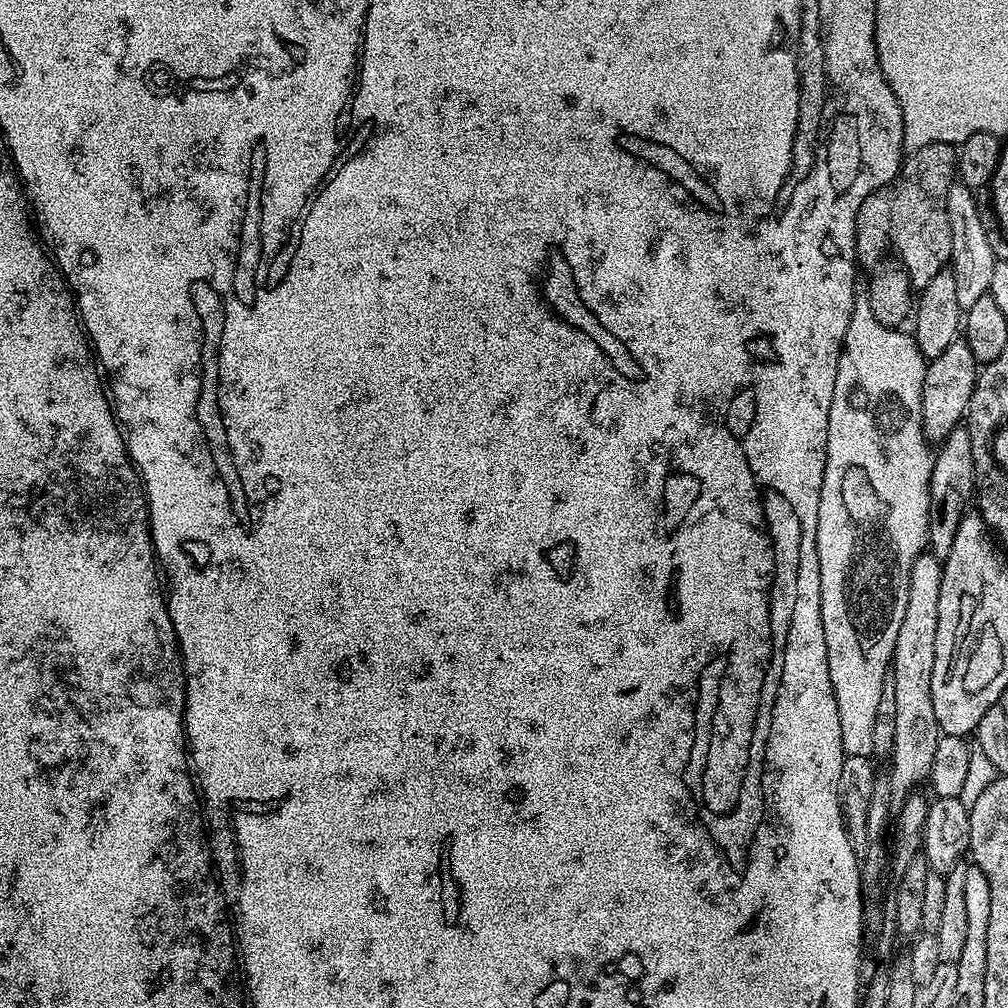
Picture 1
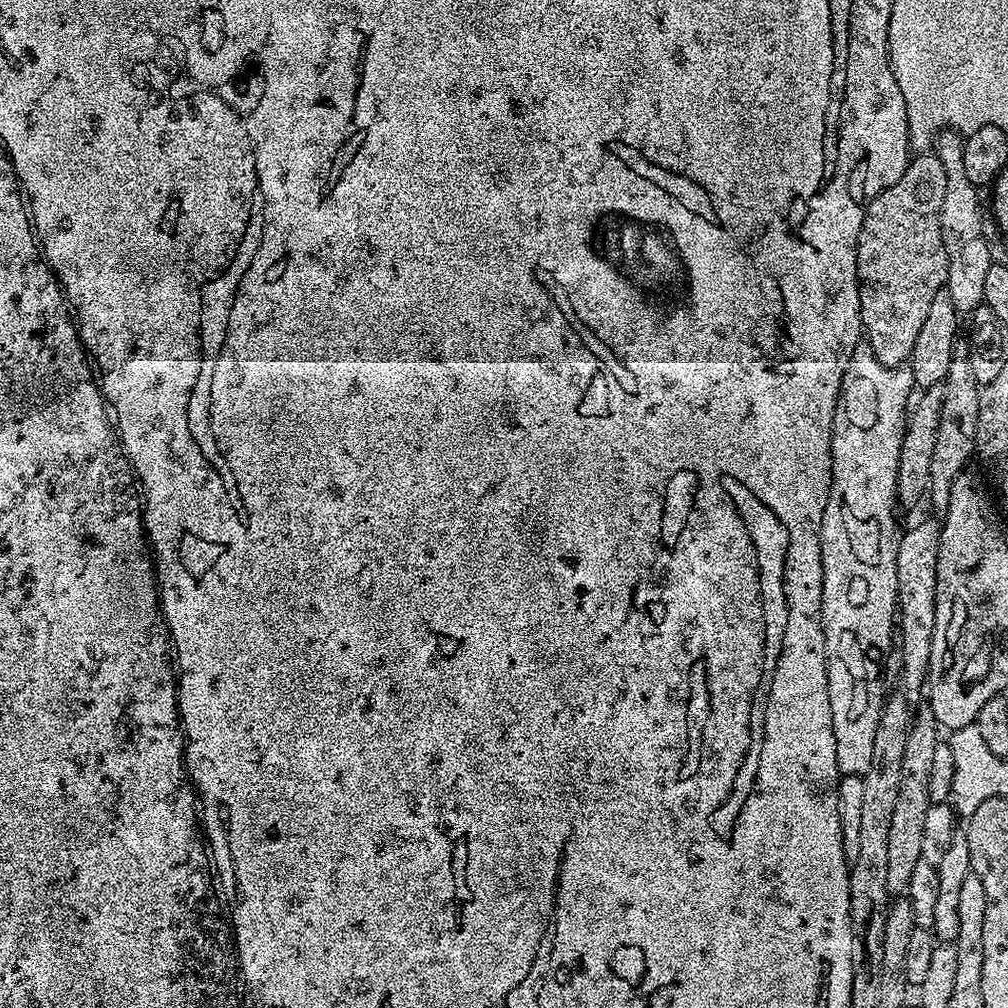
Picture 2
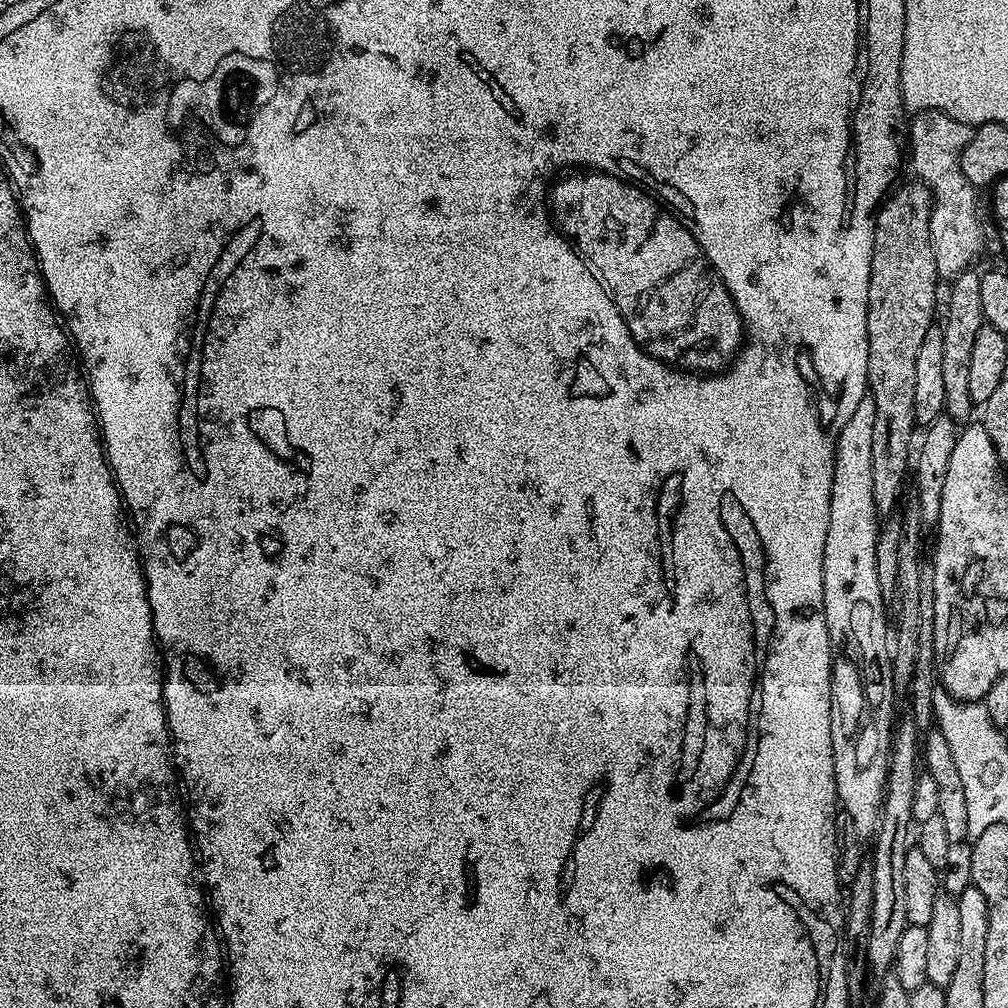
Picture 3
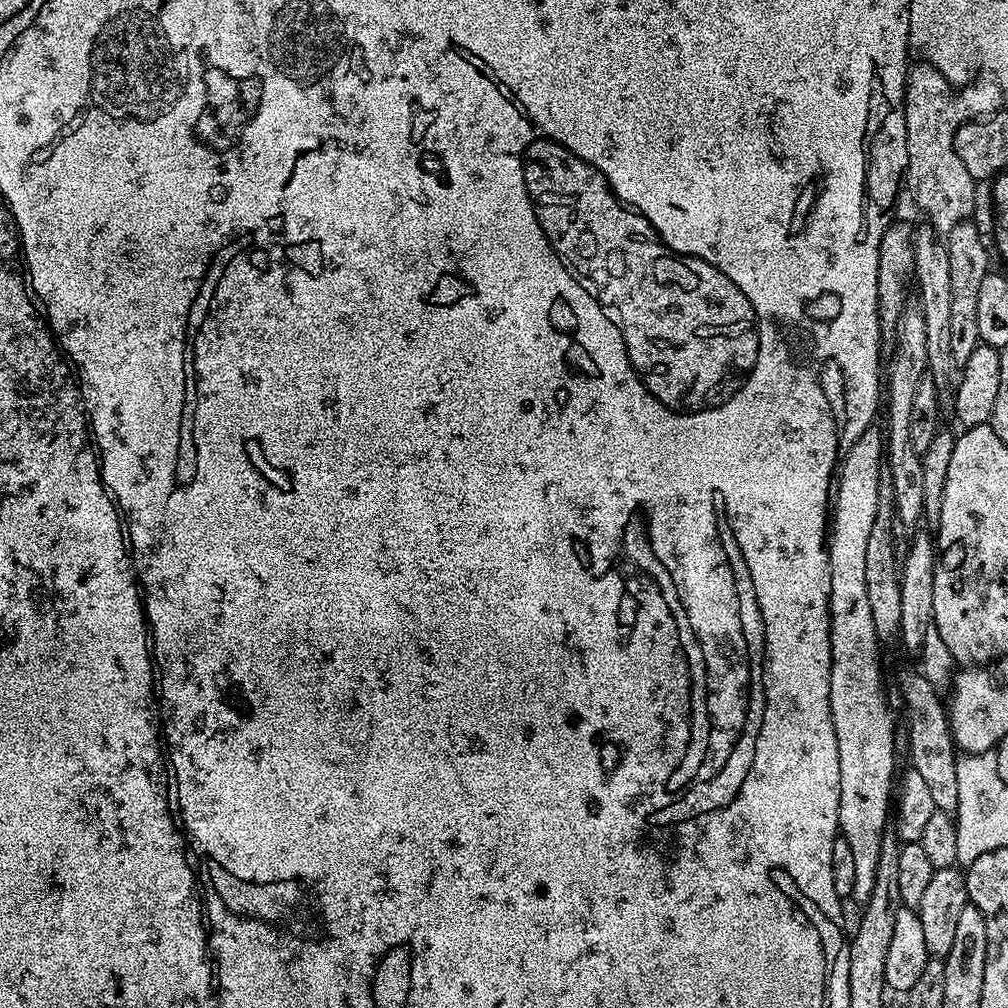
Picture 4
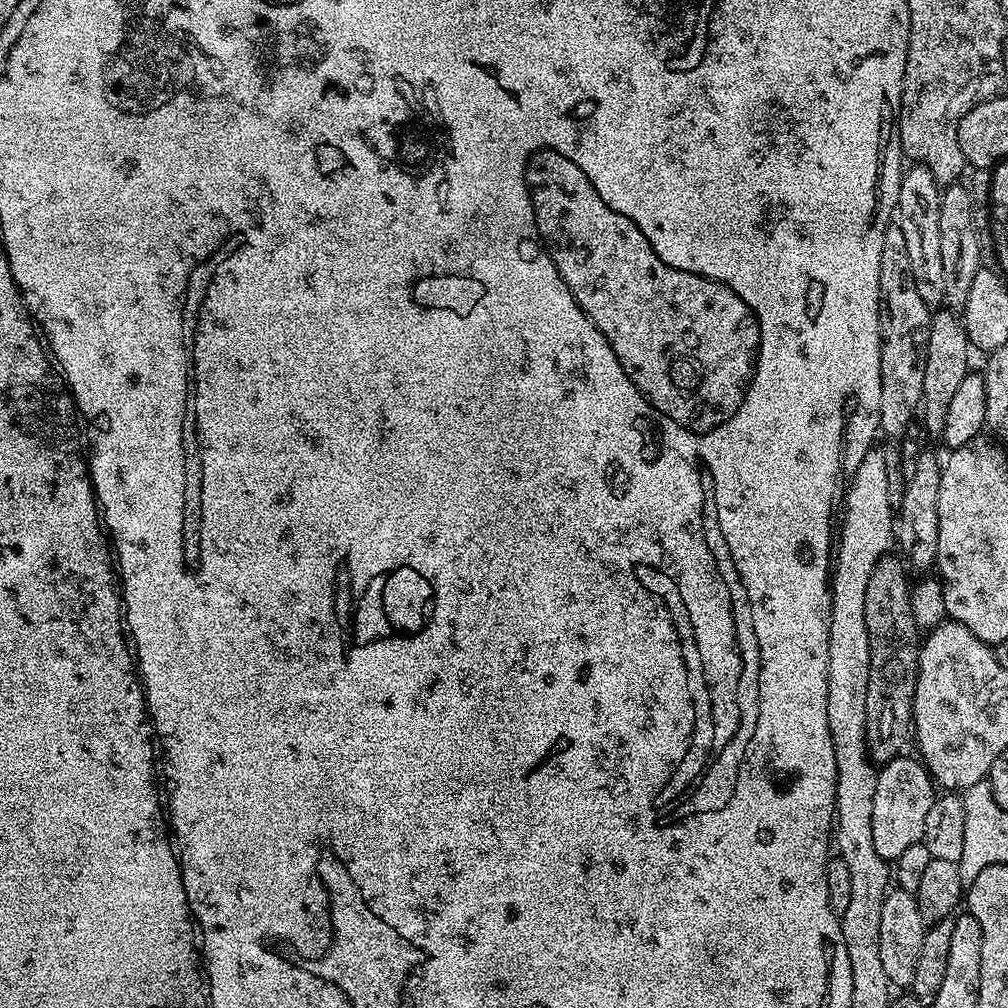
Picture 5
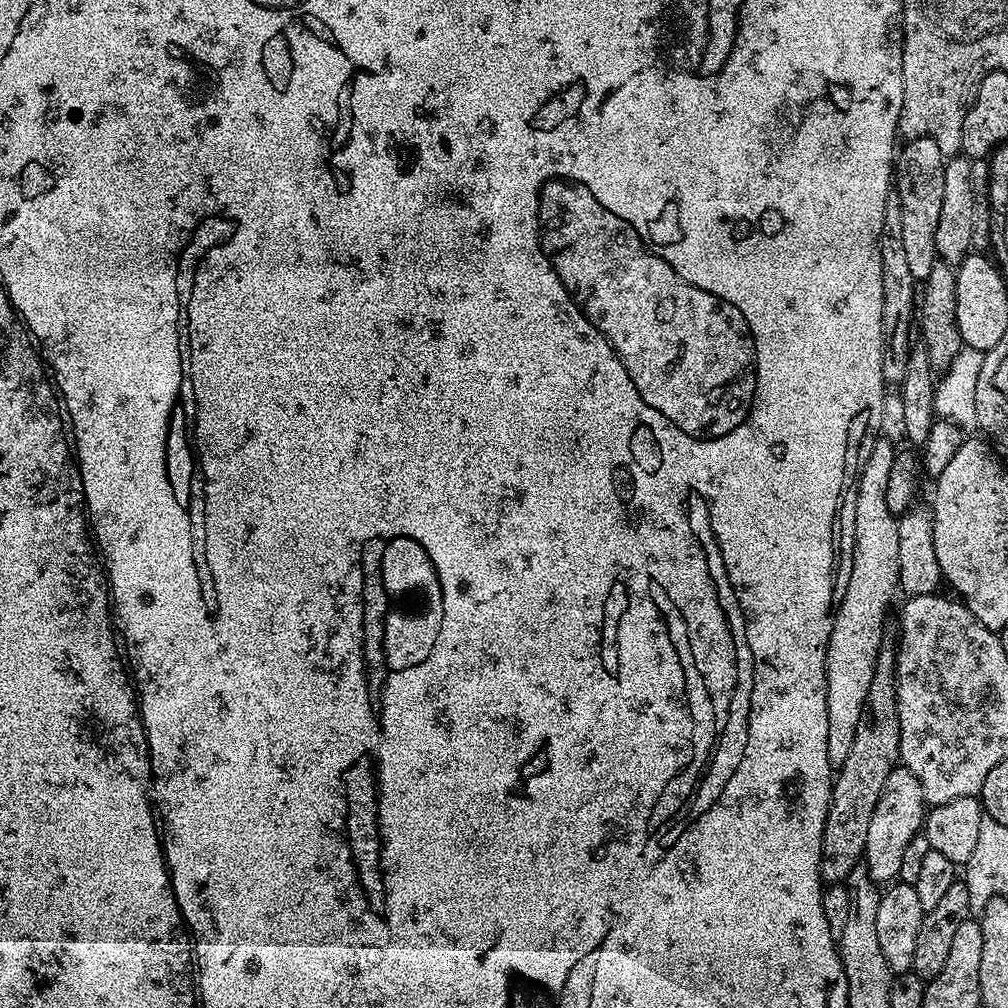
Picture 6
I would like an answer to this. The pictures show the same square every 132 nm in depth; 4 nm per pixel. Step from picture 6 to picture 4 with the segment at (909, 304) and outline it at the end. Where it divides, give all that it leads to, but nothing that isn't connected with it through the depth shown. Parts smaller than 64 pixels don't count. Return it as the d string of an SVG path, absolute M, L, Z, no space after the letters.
M918 306L905 307L900 316L900 323L894 329L896 335L896 349L892 352L892 358L886 362L886 408L888 404L888 434L886 432L886 470L894 482L894 506L896 518L900 519L903 526L909 530L921 527L924 519L923 503L925 501L925 484L922 475L922 460L918 450L914 450L910 443L910 406L914 406L914 394L918 391L918 382L928 371L928 359L926 358L926 322L922 318L922 310Z

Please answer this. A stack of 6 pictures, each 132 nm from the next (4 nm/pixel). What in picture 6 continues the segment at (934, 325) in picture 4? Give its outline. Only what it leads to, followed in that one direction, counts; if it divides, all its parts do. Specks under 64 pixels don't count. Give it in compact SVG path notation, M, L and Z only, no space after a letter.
M914 138L897 151L894 165L894 190L902 210L902 243L910 274L923 282L938 260L934 233L938 231L938 214L942 214L942 186L948 184L944 175L946 158L934 138Z

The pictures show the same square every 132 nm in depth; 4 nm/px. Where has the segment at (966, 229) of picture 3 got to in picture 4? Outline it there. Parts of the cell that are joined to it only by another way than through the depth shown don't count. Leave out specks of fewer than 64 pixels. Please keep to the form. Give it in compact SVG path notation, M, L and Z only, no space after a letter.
M927 62L913 63L906 77L904 86L904 117L906 118L906 154L908 155L908 170L906 173L906 188L912 191L918 207L924 211L923 219L931 224L937 232L946 234L954 230L954 226L965 223L974 210L974 186L976 179L962 166L962 158L954 150L954 134L963 124L972 120L982 120L985 116L992 116L1005 107L1006 94L1000 89L995 79L973 79L971 82L953 87L948 83L933 64Z

